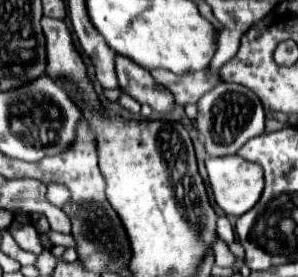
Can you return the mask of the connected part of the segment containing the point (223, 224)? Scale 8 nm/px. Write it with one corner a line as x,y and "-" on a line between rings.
220,216
220,218
218,218
218,236
220,236
226,244
232,244
232,242
236,240
234,228
232,228
232,224
230,224
230,220
228,220
226,216

